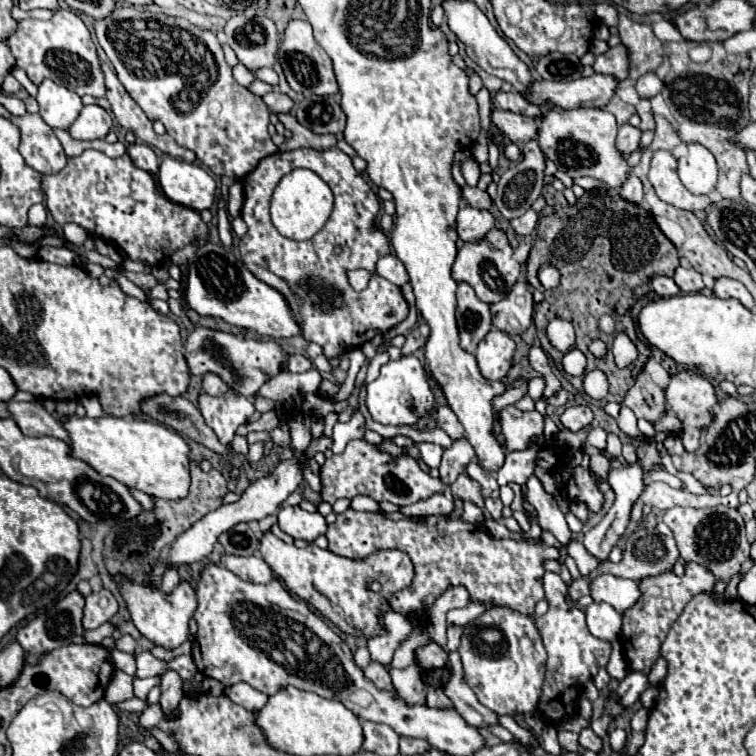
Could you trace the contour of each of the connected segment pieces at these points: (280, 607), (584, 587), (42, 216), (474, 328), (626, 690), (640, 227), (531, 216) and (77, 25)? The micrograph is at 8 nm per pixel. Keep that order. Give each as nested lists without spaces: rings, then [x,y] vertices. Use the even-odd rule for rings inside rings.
[[[210,563],[202,569],[202,575],[196,583],[196,599],[198,607],[194,611],[194,619],[198,623],[198,633],[192,645],[192,659],[204,677],[212,677],[226,687],[244,681],[266,695],[272,695],[274,691],[280,691],[286,685],[294,685],[302,691],[314,691],[326,699],[340,701],[360,719],[390,725],[400,737],[424,739],[432,747],[448,751],[450,755],[472,755],[474,751],[484,747],[484,737],[476,731],[476,727],[468,725],[456,713],[456,709],[408,705],[398,691],[382,691],[374,687],[374,683],[370,683],[370,679],[366,679],[362,669],[354,663],[350,647],[332,631],[332,627],[320,615],[316,615],[308,607],[306,601],[292,597],[278,579],[272,579],[266,585],[256,585],[240,579],[238,575],[220,565]]]
[[[640,525],[628,539],[626,539],[626,549],[624,549],[624,559],[620,563],[610,563],[606,561],[604,565],[600,565],[596,571],[592,571],[590,575],[584,575],[580,577],[578,581],[572,581],[572,585],[568,587],[568,595],[572,601],[584,597],[590,593],[590,581],[600,575],[600,573],[612,573],[616,577],[624,577],[624,579],[634,579],[634,581],[642,581],[644,577],[656,577],[656,575],[662,575],[662,573],[668,573],[674,569],[674,565],[678,563],[680,559],[680,553],[676,549],[676,543],[672,537],[666,537],[666,535],[660,535],[654,527],[646,527],[646,525]]]
[[[43,203],[35,204],[34,207],[30,207],[28,212],[28,224],[29,225],[38,225],[38,227],[42,227],[42,225],[46,224],[47,212],[46,206]]]
[[[468,283],[458,285],[456,323],[458,323],[462,349],[470,353],[476,351],[478,337],[484,337],[484,333],[488,333],[492,325],[490,307],[476,297],[474,289]]]
[[[630,671],[626,675],[626,679],[620,681],[620,685],[616,689],[616,695],[618,695],[618,699],[622,701],[624,707],[630,707],[630,705],[634,705],[638,701],[638,697],[648,687],[650,687],[650,683],[648,683],[648,677],[646,675],[642,675],[640,671]]]
[[[590,191],[594,195],[594,201],[586,195],[578,199],[574,207],[556,211],[538,223],[536,243],[530,251],[528,261],[528,273],[526,277],[538,277],[538,269],[546,263],[552,263],[560,271],[560,285],[556,289],[542,289],[544,301],[536,305],[534,323],[538,329],[538,339],[542,343],[542,349],[554,359],[556,369],[562,371],[562,351],[554,349],[546,337],[546,327],[552,319],[566,319],[576,329],[576,349],[580,349],[588,357],[586,371],[602,369],[608,375],[610,381],[610,395],[606,399],[594,401],[588,395],[582,395],[590,405],[604,407],[608,401],[622,403],[628,389],[634,385],[636,375],[640,373],[640,367],[650,357],[650,349],[646,343],[642,343],[636,337],[636,325],[630,319],[628,311],[630,307],[652,289],[650,281],[656,275],[674,275],[674,269],[678,267],[678,251],[674,245],[660,233],[654,219],[638,205],[624,201],[622,197],[604,199],[596,191]],[[600,315],[612,315],[616,319],[616,331],[612,335],[604,335],[598,331],[598,317]],[[618,333],[626,333],[632,343],[638,349],[636,363],[628,365],[628,369],[618,369],[614,365],[614,357],[610,353],[612,341]],[[592,339],[602,339],[608,345],[608,355],[604,359],[596,359],[588,351],[588,343]]]
[[[530,209],[530,211],[526,211],[524,215],[520,215],[518,219],[512,219],[512,221],[510,221],[512,229],[514,229],[518,235],[530,235],[530,233],[534,231],[536,223],[538,223],[538,213],[536,213],[534,209]]]
[[[58,9],[52,19],[24,19],[18,21],[14,33],[6,37],[6,45],[16,59],[16,67],[24,69],[34,85],[40,85],[44,79],[52,79],[54,83],[78,93],[78,95],[94,95],[104,97],[104,75],[100,71],[96,47],[92,43],[88,27],[72,9]]]

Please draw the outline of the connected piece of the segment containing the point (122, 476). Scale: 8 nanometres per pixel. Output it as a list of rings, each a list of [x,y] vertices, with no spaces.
[[[68,415],[60,425],[70,435],[70,455],[94,467],[100,475],[110,475],[130,489],[140,489],[152,497],[184,499],[190,487],[188,445],[162,423],[138,417],[102,415],[98,419]]]

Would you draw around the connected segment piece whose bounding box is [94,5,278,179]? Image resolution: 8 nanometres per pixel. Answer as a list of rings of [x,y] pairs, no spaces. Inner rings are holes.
[[[118,5],[106,19],[94,21],[94,29],[96,29],[98,43],[100,43],[102,49],[106,51],[106,55],[108,55],[110,63],[114,65],[116,75],[118,75],[120,83],[124,85],[124,89],[128,91],[128,95],[142,107],[142,111],[148,115],[148,119],[160,121],[160,123],[166,127],[168,135],[174,137],[178,145],[194,151],[196,157],[198,157],[198,161],[200,161],[202,165],[206,165],[212,173],[216,173],[216,175],[228,175],[228,177],[232,177],[232,179],[244,179],[250,171],[254,171],[254,167],[260,163],[260,159],[264,159],[264,157],[268,157],[268,155],[274,155],[274,153],[278,151],[278,147],[272,143],[272,139],[270,139],[270,135],[268,135],[268,115],[270,115],[270,113],[268,113],[264,101],[262,101],[258,95],[252,95],[246,87],[242,87],[242,85],[238,85],[238,83],[234,81],[234,77],[232,77],[232,67],[226,63],[224,53],[222,53],[222,45],[218,43],[218,39],[216,39],[214,33],[202,31],[202,29],[198,29],[196,25],[192,25],[190,21],[180,19],[180,17],[168,17],[168,15],[160,15],[160,13],[152,13],[152,11],[140,11],[140,9],[136,9],[136,7],[122,7],[122,5]]]

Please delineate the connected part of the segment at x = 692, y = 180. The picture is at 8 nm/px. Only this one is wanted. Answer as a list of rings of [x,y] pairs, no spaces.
[[[698,143],[688,145],[688,155],[678,159],[678,177],[694,195],[708,195],[718,179],[714,155]]]

